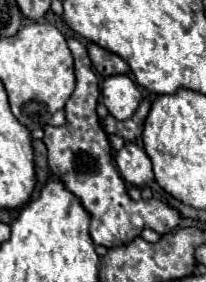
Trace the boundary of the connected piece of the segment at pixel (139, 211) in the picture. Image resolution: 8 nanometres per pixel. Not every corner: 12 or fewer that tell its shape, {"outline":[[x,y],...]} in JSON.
{"outline":[[69,39],[77,87],[43,127],[49,167],[89,211],[95,245],[165,235],[179,213],[131,201],[97,117],[99,81]]}

